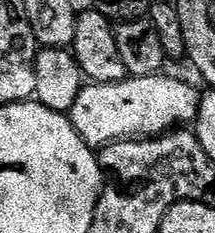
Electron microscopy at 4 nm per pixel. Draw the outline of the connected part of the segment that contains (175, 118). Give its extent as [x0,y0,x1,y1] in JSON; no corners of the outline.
[68,76,199,147]

